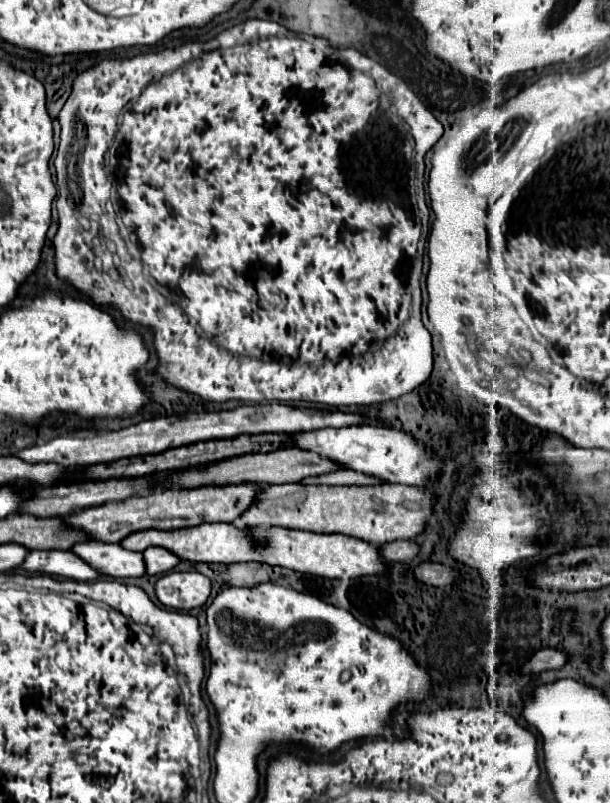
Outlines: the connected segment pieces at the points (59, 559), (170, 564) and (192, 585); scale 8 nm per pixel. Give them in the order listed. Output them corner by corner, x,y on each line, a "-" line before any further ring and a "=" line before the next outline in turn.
33,550
23,562
21,570
31,570
39,574
71,578
81,582
93,582
97,578
103,578
101,572
97,572
97,568
85,564
85,560
81,560
71,550
=
157,546
147,548
143,556
145,556
147,574
165,574
181,562
181,558
175,552
169,552
167,548
157,548
=
169,572
157,580
157,598
173,610
191,610
207,602
211,580
201,572

